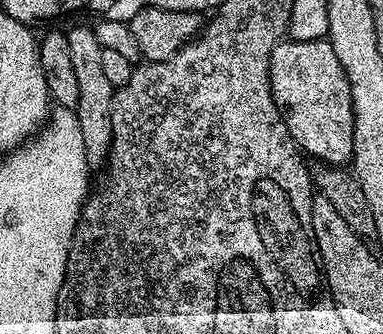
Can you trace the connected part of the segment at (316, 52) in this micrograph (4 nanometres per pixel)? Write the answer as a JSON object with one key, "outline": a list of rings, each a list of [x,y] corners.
{"outline":[[[325,38],[319,40],[303,40],[295,42],[292,40],[282,40],[279,45],[271,52],[271,60],[269,61],[269,83],[271,84],[271,92],[277,107],[281,109],[283,120],[287,124],[287,128],[291,132],[294,142],[297,143],[300,153],[308,156],[310,159],[318,158],[316,161],[321,164],[328,164],[334,168],[344,167],[346,164],[352,163],[353,160],[353,101],[351,100],[351,84],[347,80],[347,72],[343,72],[343,64],[339,62],[339,56],[335,56],[335,48],[331,48],[331,44]]]}

